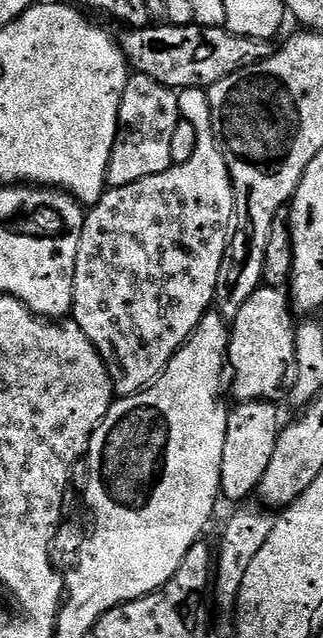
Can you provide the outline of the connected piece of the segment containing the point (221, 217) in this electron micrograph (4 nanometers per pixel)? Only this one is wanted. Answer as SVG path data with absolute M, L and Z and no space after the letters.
M185 87L179 92L180 96L180 118L190 121L190 125L194 125L194 133L198 133L198 145L194 149L194 157L190 157L190 161L185 163L178 163L173 166L172 170L166 175L158 175L154 180L154 186L156 191L140 191L144 189L134 189L130 185L122 185L121 187L108 187L105 190L104 195L96 203L91 204L90 210L84 217L84 228L82 229L82 237L80 238L80 244L78 245L78 261L76 262L76 268L74 269L74 297L72 298L72 314L71 318L82 329L82 333L86 333L86 337L90 337L90 341L94 345L94 349L98 349L98 353L104 359L104 363L108 366L108 372L112 378L112 390L117 396L123 397L125 395L136 395L139 391L143 391L144 388L152 386L155 383L156 378L161 375L166 369L168 362L174 357L176 350L192 336L192 330L198 325L198 321L202 321L202 317L213 306L214 300L218 295L218 288L220 286L220 273L226 266L226 256L230 250L230 236L234 231L234 224L236 221L236 198L234 197L234 189L232 188L232 178L228 172L228 166L224 160L224 154L220 148L220 142L216 140L216 134L214 133L214 117L210 117L210 101L208 100L208 93L205 88L202 87Z

